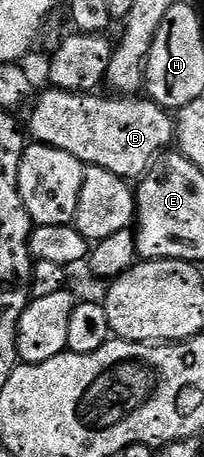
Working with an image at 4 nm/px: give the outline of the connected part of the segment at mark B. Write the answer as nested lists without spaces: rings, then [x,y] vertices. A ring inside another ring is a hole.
[[[47,89],[40,96],[35,96],[34,102],[31,104],[32,112],[28,115],[28,123],[26,119],[26,131],[29,136],[37,143],[45,143],[47,147],[53,147],[54,149],[62,149],[66,153],[70,153],[70,157],[78,157],[78,161],[82,161],[89,167],[101,167],[102,169],[110,169],[110,173],[114,173],[118,177],[129,181],[139,180],[141,177],[148,174],[152,170],[153,163],[165,154],[169,150],[170,145],[173,146],[174,136],[176,133],[176,124],[173,116],[169,114],[165,108],[158,106],[157,103],[153,103],[151,99],[147,97],[111,97],[107,99],[104,93],[81,93],[79,91],[58,91],[55,89]]]

